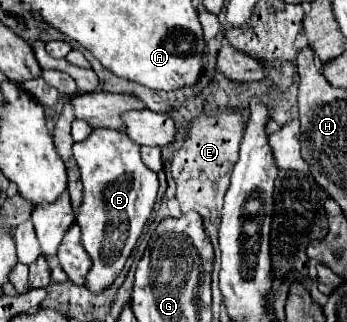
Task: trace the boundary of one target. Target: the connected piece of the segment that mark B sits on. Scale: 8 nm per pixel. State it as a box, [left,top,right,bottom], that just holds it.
[74,129,158,293]

